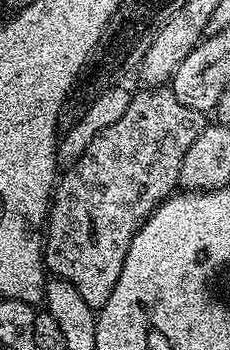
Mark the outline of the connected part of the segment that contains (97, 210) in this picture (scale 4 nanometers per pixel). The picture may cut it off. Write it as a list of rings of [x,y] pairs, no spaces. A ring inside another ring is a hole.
[[[143,88],[140,89],[140,91],[139,95],[136,93],[134,97],[132,97],[131,103],[127,107],[125,114],[121,117],[121,120],[114,121],[113,124],[110,124],[110,126],[99,132],[97,136],[94,136],[93,142],[89,144],[80,158],[71,165],[68,165],[66,169],[58,175],[57,181],[53,187],[51,205],[47,211],[45,245],[43,248],[43,260],[46,269],[50,271],[54,277],[63,278],[69,284],[73,284],[73,288],[77,288],[77,292],[83,297],[85,304],[89,304],[89,308],[93,308],[97,312],[103,307],[105,300],[109,300],[109,296],[113,296],[113,288],[117,284],[117,276],[121,276],[121,268],[125,264],[125,256],[129,252],[129,244],[133,240],[133,236],[143,227],[143,221],[145,221],[162,202],[167,201],[172,194],[176,193],[177,187],[179,186],[181,164],[185,160],[185,152],[189,152],[189,144],[193,144],[193,140],[197,140],[197,136],[201,136],[201,132],[205,125],[205,114],[181,104],[181,101],[177,100],[170,88]]]

